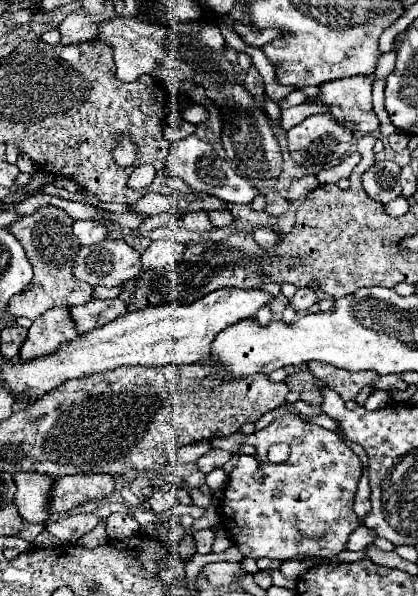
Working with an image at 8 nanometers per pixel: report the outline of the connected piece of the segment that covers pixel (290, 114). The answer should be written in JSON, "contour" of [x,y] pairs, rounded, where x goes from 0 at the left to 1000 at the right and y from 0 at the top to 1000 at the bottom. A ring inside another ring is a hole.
{"contour":[[[720,174],[720,178],[706,178],[706,181],[677,185],[667,208],[672,208],[677,218],[691,218],[706,208],[715,208],[720,201],[730,201],[734,195],[744,195],[744,191],[778,191],[778,188],[782,188],[782,181],[773,174]]]}

